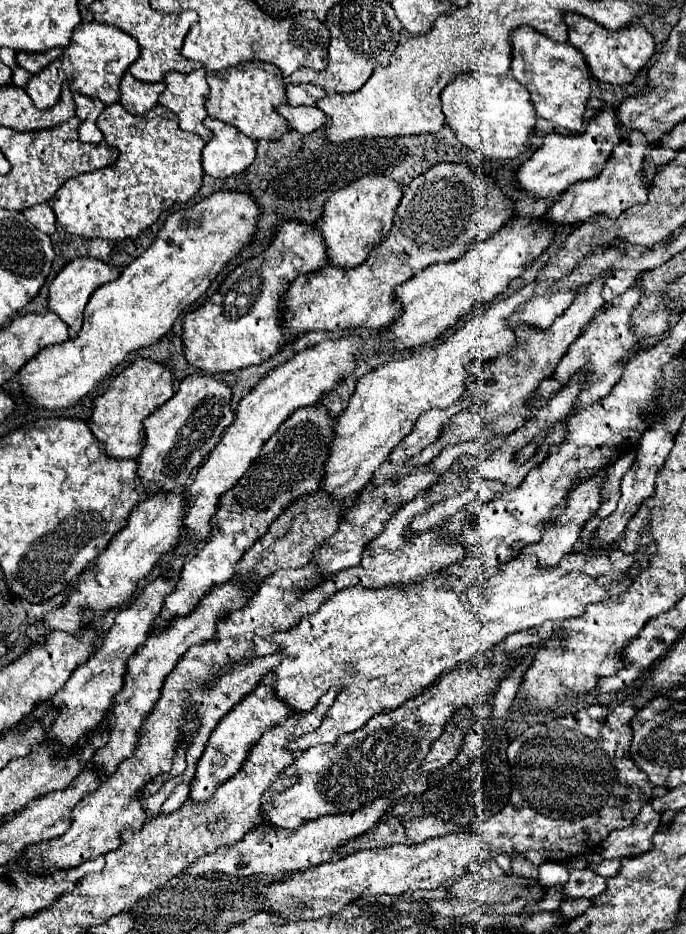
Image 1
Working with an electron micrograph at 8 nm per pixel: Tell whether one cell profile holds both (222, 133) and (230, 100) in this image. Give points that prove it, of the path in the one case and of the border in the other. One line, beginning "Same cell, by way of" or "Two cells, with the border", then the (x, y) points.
Two cells, with the border (208, 115), (227, 124), (235, 125), (235, 128), (245, 133), (245, 136), (249, 136), (249, 138), (257, 142)

